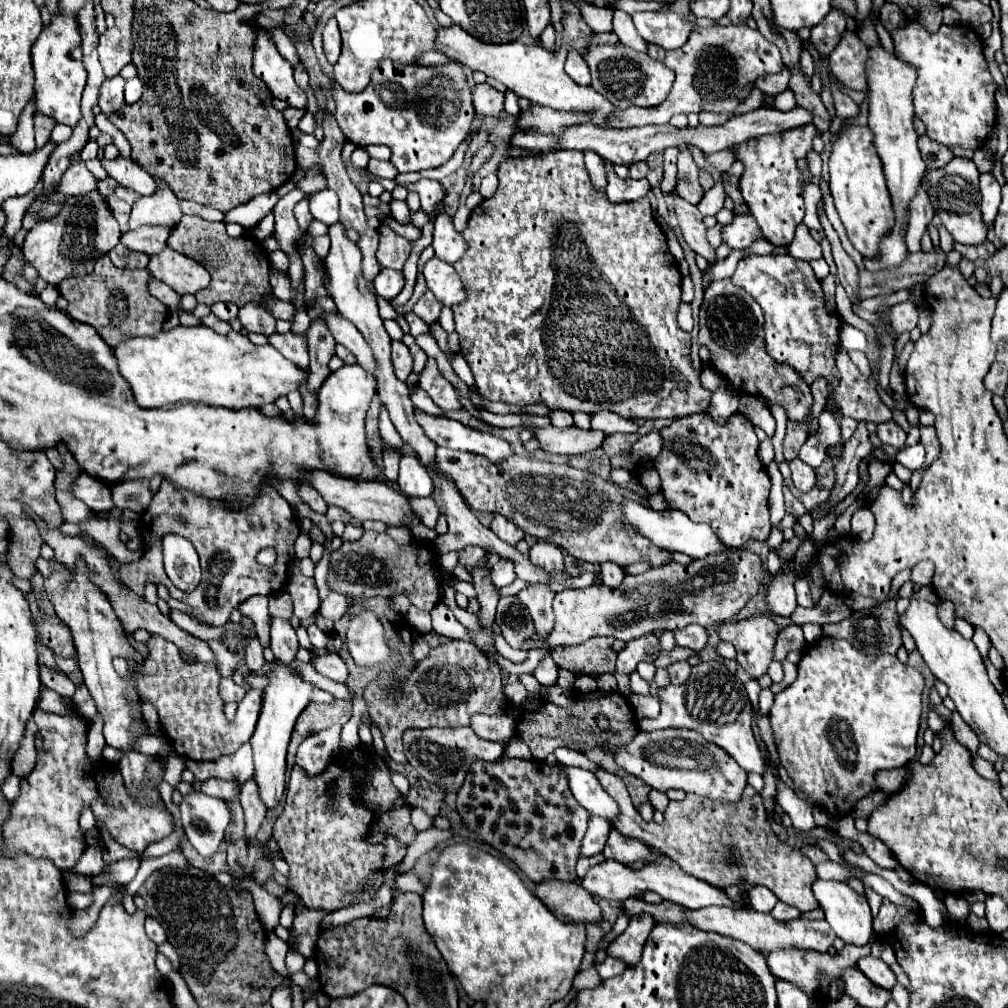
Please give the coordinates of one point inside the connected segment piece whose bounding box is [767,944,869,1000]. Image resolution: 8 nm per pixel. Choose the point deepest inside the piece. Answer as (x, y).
(804, 969)

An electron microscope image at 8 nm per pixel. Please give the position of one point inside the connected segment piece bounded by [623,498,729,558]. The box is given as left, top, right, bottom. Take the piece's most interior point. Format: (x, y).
(672, 530)

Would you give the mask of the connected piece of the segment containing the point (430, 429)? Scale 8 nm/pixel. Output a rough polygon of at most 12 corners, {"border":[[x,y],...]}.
{"border":[[415,410],[437,446],[481,454],[491,462],[513,456],[505,440],[445,416]]}

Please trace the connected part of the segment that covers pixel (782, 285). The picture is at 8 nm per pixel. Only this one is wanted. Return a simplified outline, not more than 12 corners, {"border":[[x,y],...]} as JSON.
{"border":[[747,256],[731,282],[767,354],[835,388],[841,318],[805,260]]}

